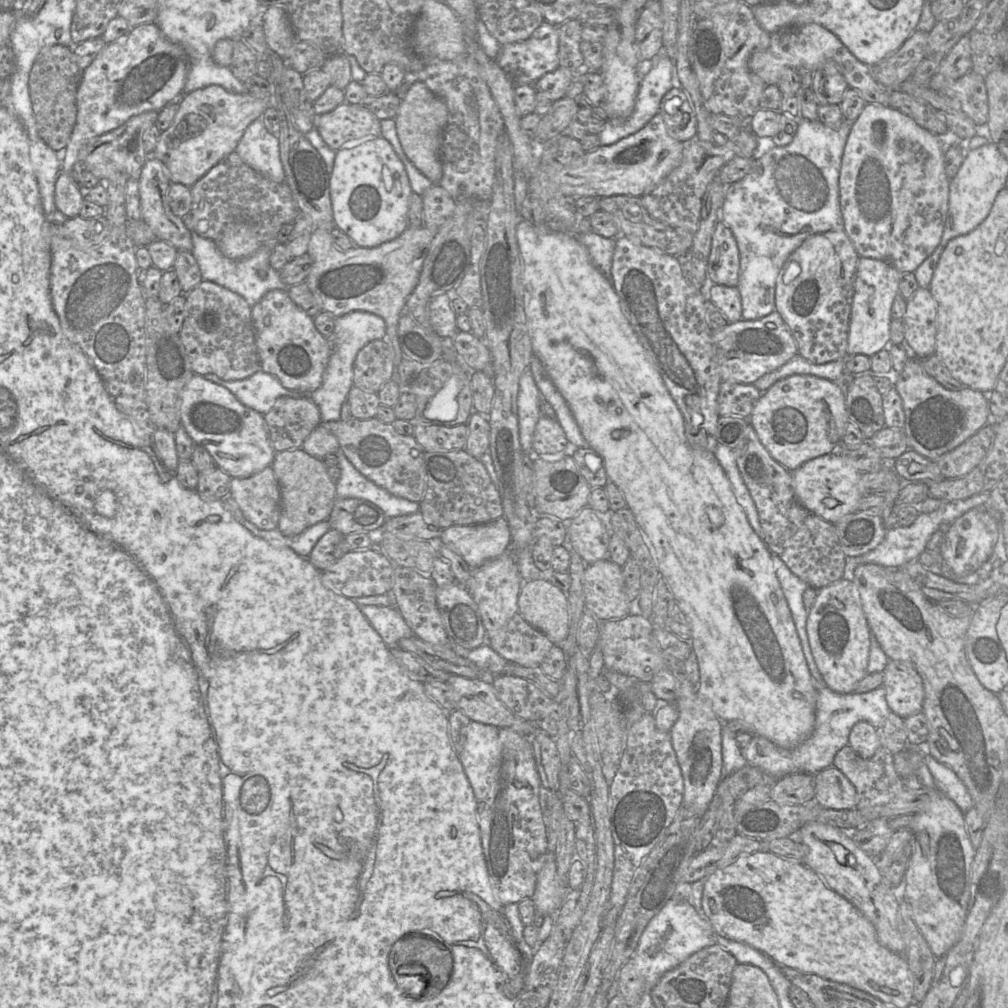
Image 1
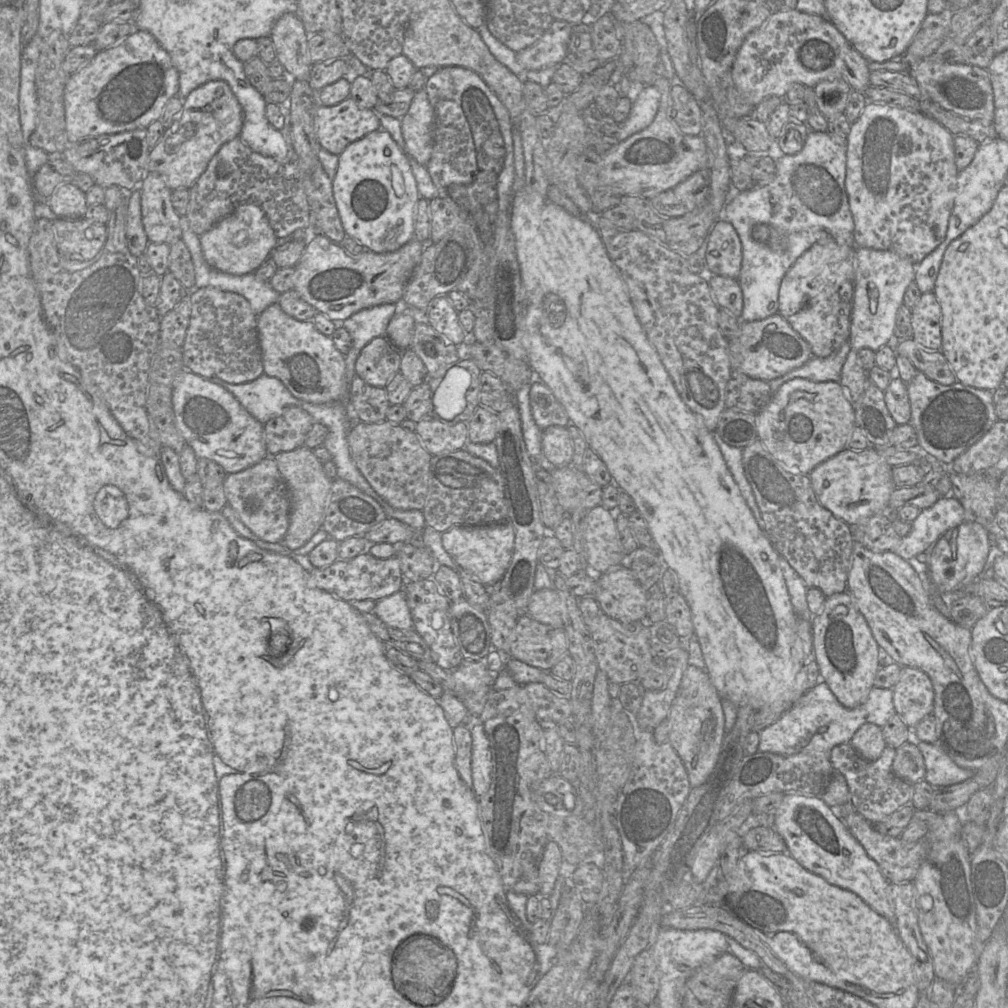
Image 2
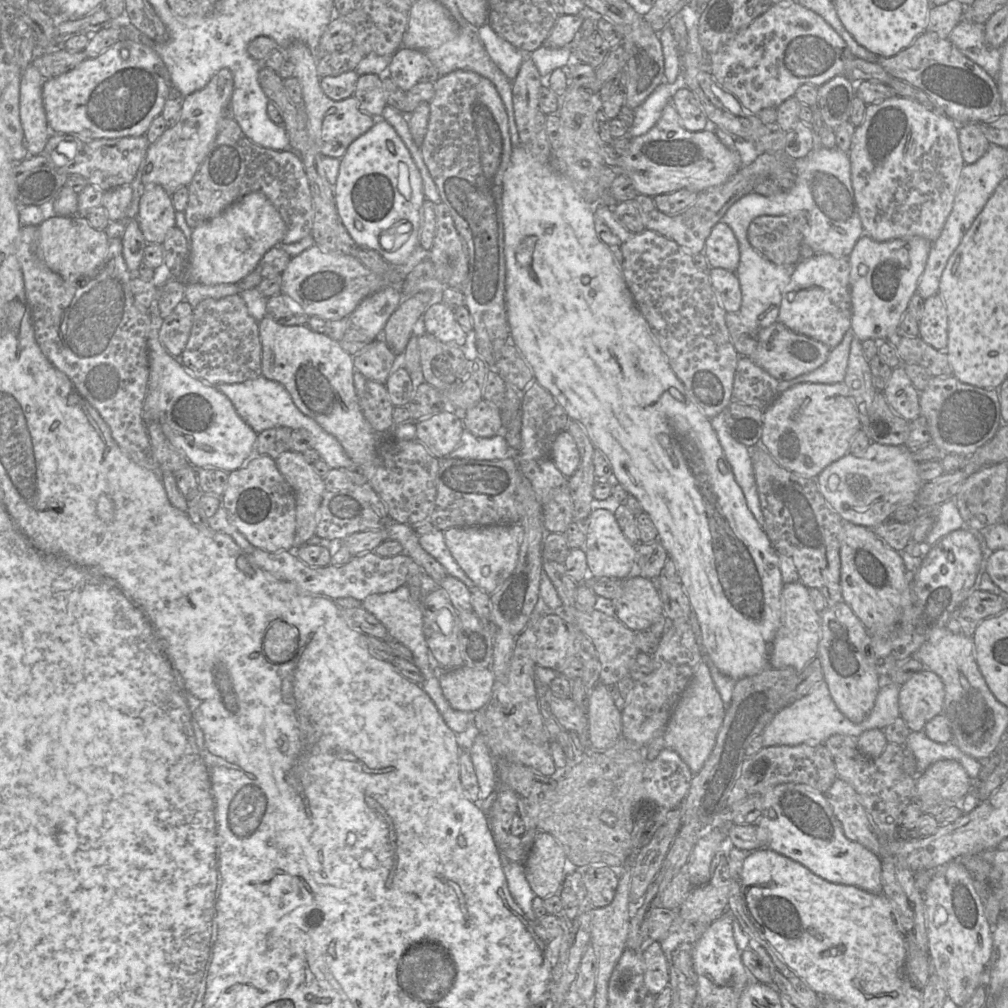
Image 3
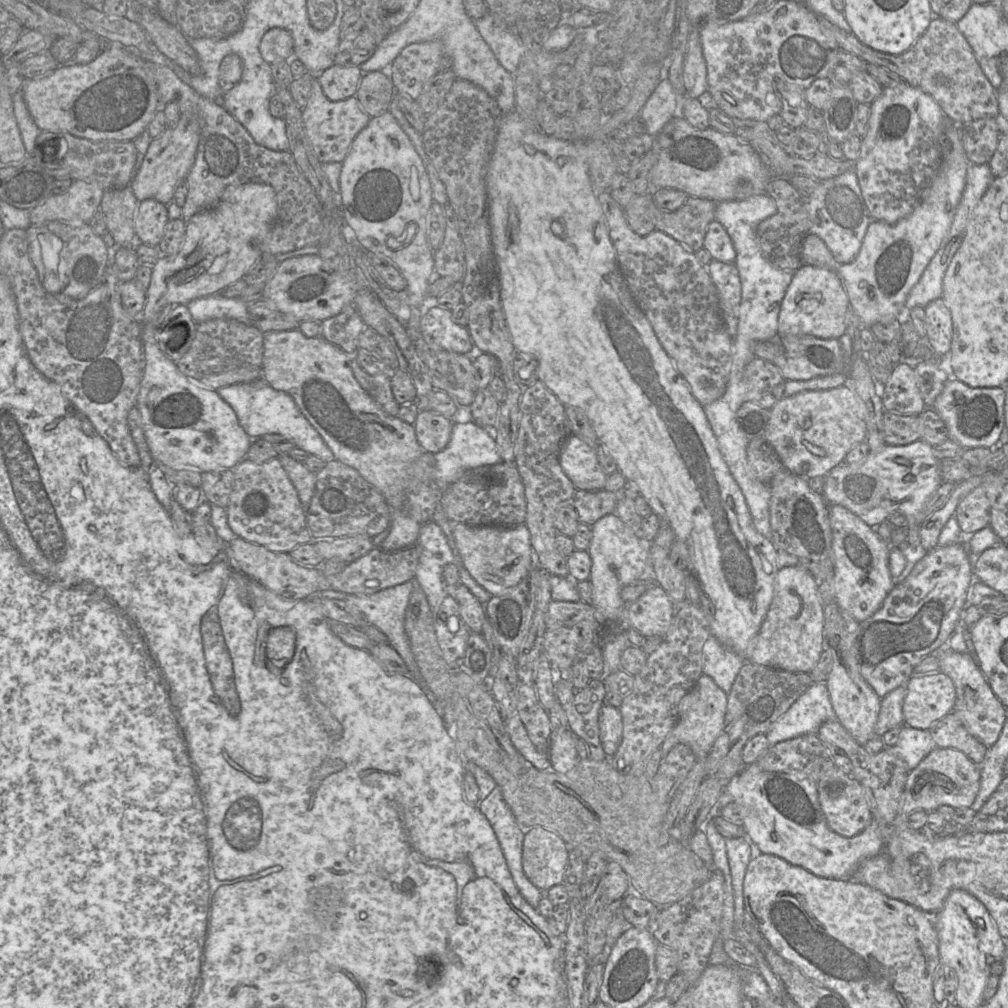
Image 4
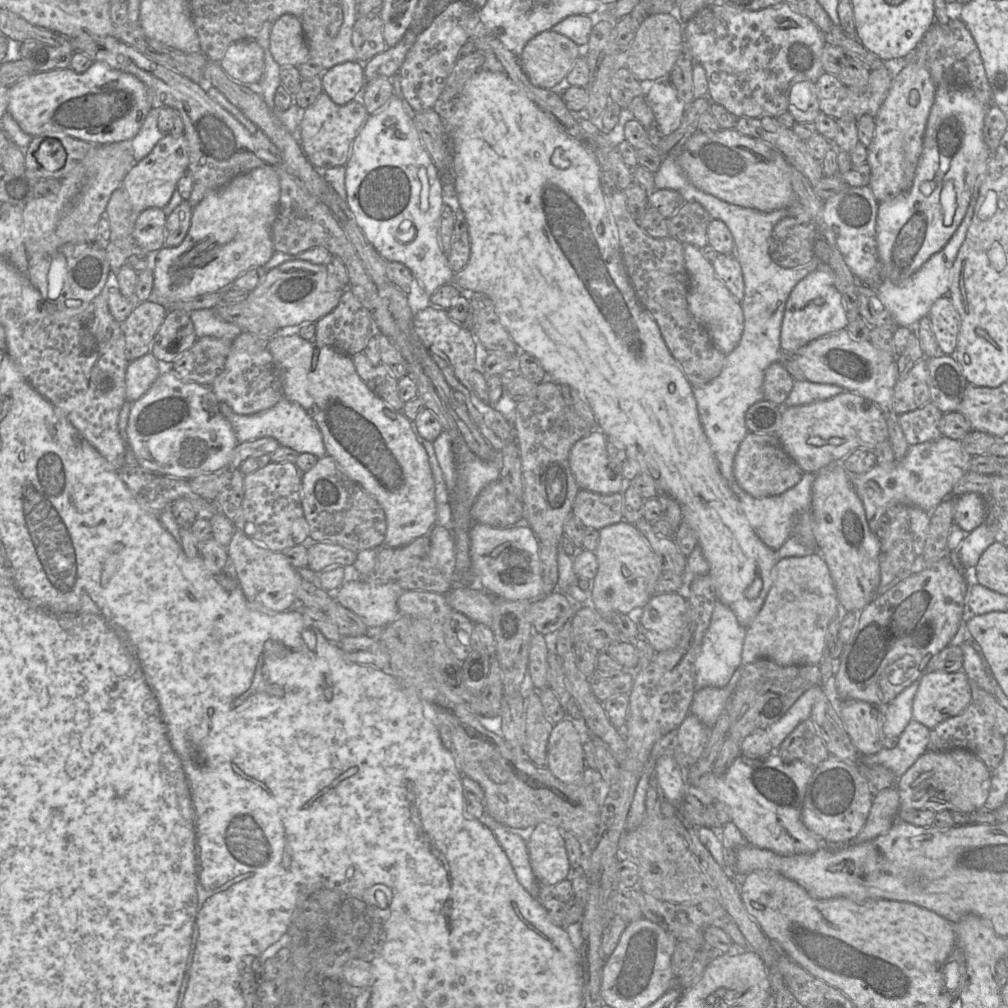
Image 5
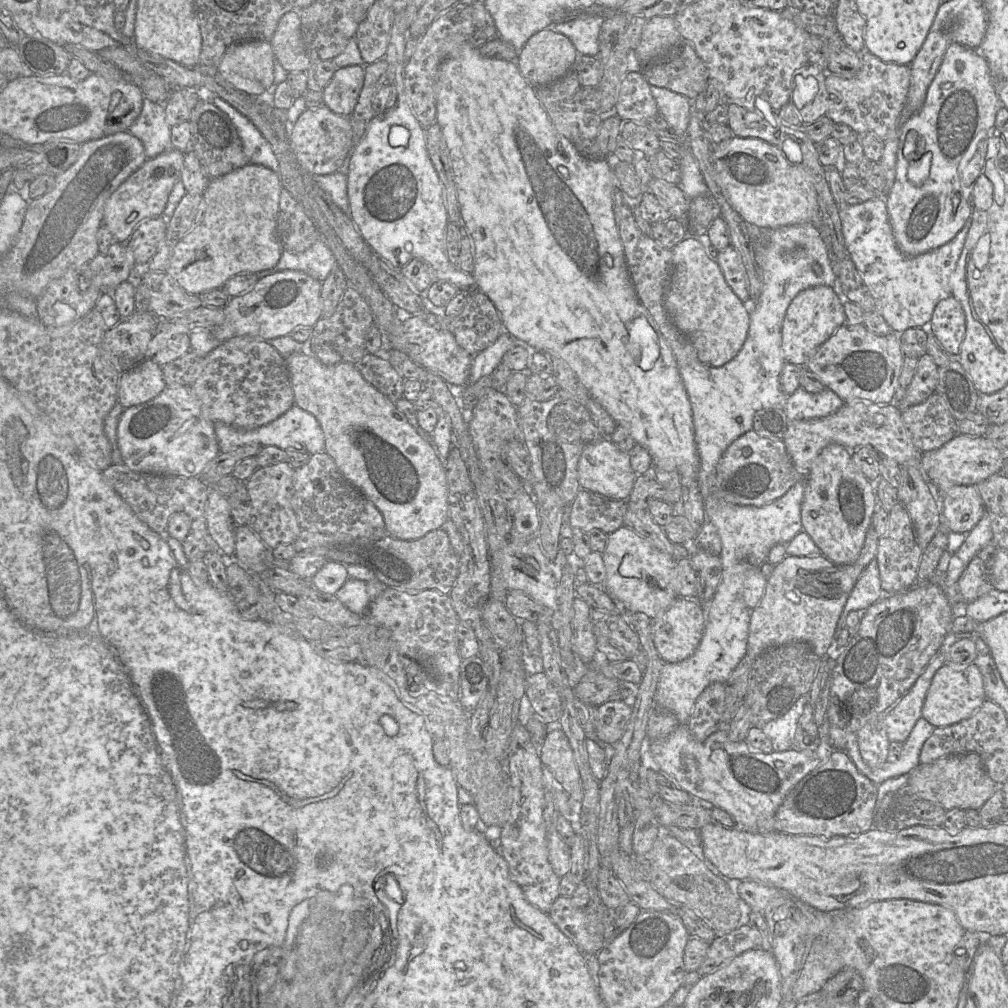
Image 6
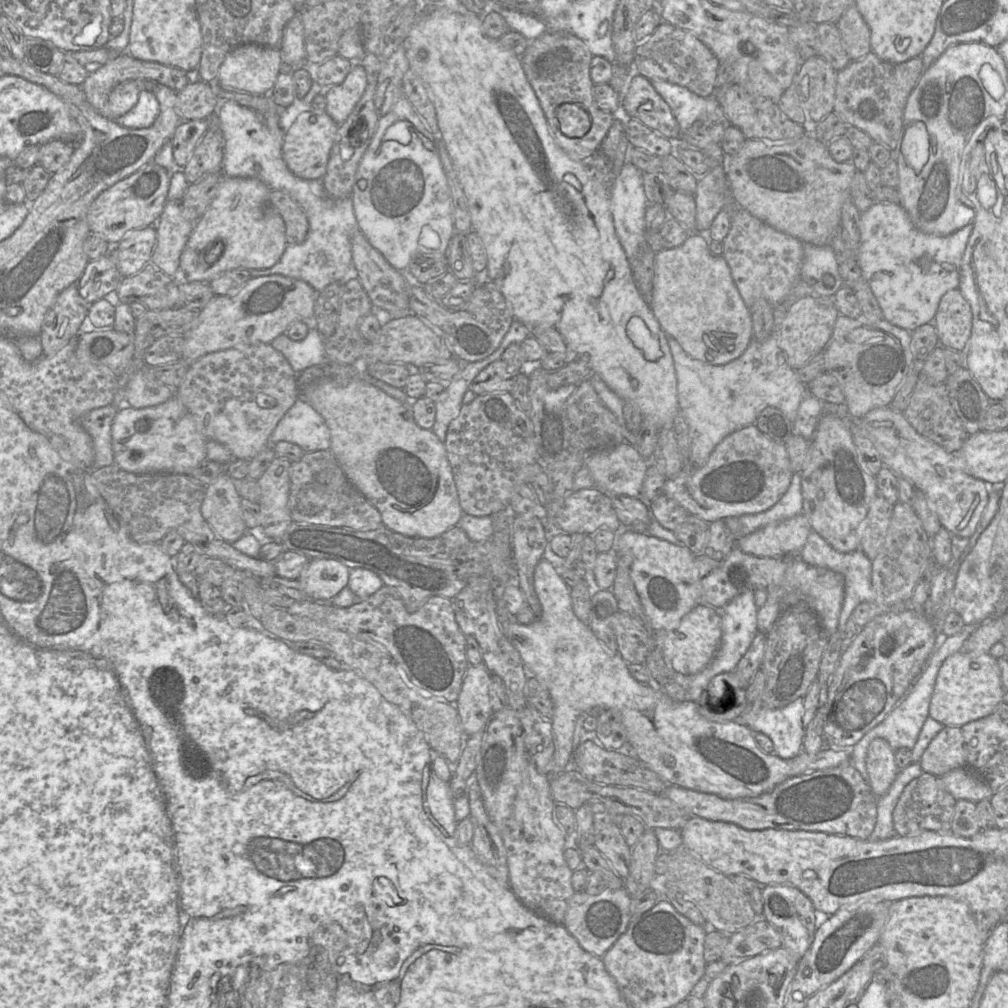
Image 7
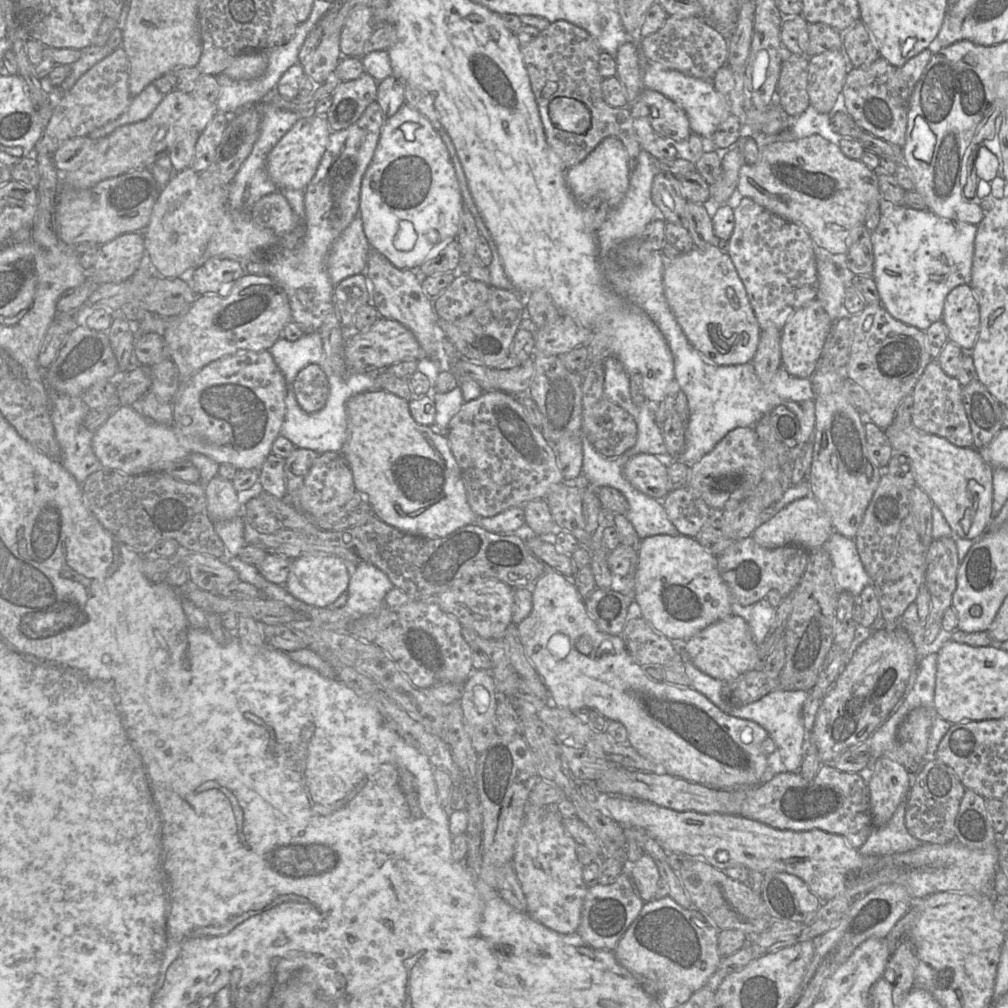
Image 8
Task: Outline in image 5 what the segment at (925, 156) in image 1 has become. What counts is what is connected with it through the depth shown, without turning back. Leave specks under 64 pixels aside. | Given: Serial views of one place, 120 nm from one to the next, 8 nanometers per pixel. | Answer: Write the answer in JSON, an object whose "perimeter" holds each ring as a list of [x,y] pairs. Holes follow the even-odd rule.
{"perimeter":[[[908,57],[897,64],[888,95],[874,117],[874,137],[867,147],[866,163],[871,169],[869,187],[879,203],[895,198],[912,185],[937,88],[924,62]]]}

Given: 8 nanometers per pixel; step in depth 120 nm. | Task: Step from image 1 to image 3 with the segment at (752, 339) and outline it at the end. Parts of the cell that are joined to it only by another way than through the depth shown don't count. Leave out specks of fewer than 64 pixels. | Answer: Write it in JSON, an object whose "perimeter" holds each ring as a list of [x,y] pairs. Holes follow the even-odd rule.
{"perimeter":[[[779,321],[758,330],[757,336],[757,348],[749,358],[779,381],[790,380],[815,370],[827,360],[831,350],[820,341],[793,332]]]}

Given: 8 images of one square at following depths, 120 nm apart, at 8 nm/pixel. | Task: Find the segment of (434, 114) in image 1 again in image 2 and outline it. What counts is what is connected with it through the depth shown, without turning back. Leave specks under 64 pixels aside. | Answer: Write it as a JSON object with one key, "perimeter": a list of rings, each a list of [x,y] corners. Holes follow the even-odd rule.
{"perimeter":[[[424,89],[415,92],[407,113],[401,118],[401,129],[408,150],[418,163],[426,166],[433,150],[434,110]]]}

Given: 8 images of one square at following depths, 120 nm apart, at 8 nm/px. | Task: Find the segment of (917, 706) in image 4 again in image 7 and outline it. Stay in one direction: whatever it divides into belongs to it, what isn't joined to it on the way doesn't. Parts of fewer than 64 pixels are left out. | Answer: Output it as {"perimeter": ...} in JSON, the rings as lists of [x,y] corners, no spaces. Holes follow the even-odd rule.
{"perimeter":[[[958,651],[941,665],[929,706],[929,716],[943,726],[961,726],[993,713],[1003,701],[1001,672],[996,658],[989,653],[968,655]]]}

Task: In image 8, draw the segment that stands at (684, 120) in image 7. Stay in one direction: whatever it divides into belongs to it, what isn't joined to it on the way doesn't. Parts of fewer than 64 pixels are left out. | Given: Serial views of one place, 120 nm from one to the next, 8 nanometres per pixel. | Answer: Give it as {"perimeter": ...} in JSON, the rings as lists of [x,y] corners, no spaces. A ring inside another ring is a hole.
{"perimeter":[[[640,44],[638,45],[638,58],[642,69],[644,89],[659,92],[682,108],[688,116],[691,132],[699,135],[702,139],[703,151],[715,151],[722,160],[729,149],[715,150],[711,136],[731,113],[723,96],[714,88],[713,82],[686,76],[678,71],[666,69],[657,63],[649,63],[640,49]]]}

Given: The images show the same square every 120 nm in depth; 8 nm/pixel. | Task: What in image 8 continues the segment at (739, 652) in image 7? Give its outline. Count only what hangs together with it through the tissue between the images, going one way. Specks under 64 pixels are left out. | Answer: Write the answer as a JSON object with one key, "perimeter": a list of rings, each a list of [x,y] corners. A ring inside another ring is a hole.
{"perimeter":[[[764,598],[750,606],[732,604],[732,615],[744,618],[750,626],[755,643],[759,646],[774,622],[776,609]]]}

